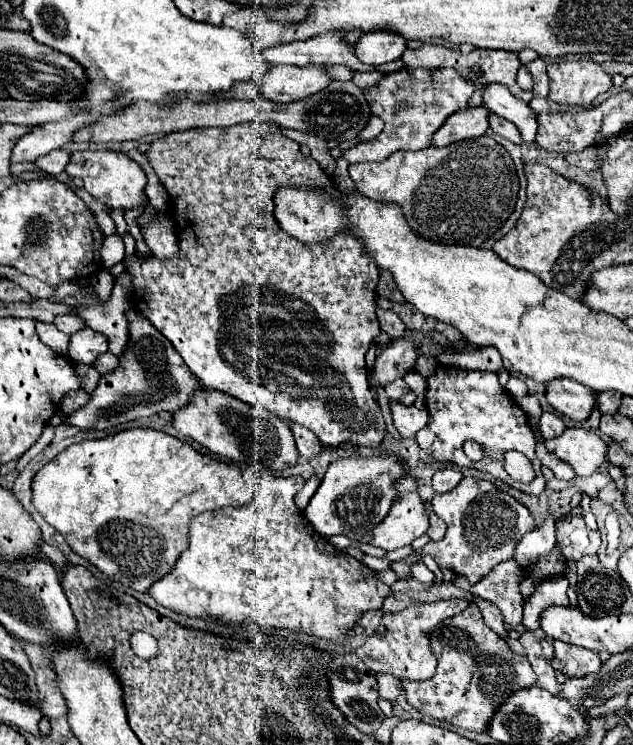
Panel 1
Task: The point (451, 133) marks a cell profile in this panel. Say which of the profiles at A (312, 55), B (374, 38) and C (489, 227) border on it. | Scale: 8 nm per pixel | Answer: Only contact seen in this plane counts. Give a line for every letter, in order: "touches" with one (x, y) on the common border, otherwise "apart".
A: apart
B: apart
C: touches (457, 140)

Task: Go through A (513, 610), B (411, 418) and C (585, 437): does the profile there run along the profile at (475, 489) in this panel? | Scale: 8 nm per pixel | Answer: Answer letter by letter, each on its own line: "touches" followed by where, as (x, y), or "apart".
A: touches (485, 575)
B: apart
C: apart

